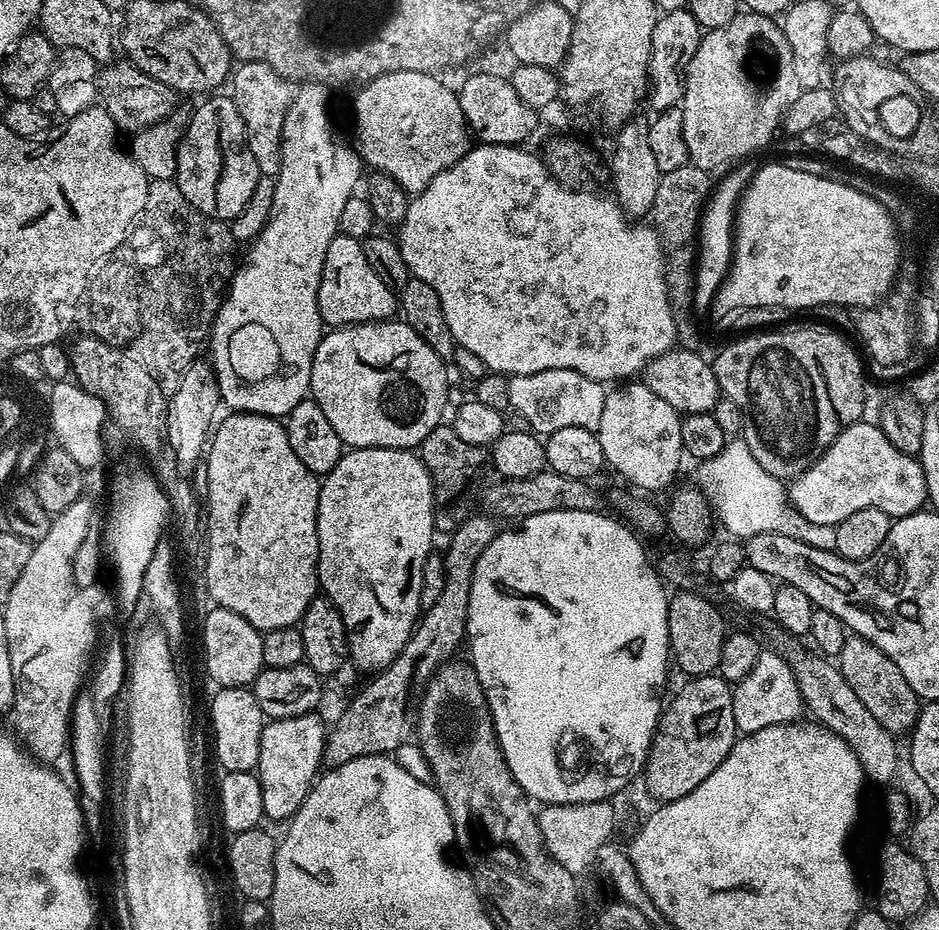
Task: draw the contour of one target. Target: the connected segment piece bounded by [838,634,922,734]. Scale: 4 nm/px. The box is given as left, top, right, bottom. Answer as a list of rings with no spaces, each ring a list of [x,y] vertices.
[[[853,634],[845,635],[844,645],[838,657],[838,667],[842,678],[850,682],[850,690],[858,694],[862,706],[886,726],[886,730],[893,734],[911,733],[912,727],[916,725],[916,719],[920,713],[922,703],[914,690],[907,685],[906,678],[902,676],[898,667],[876,646],[872,645],[860,636]]]

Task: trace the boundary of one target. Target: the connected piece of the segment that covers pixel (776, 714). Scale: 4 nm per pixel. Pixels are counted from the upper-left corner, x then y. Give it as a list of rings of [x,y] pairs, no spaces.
[[[762,650],[758,654],[758,662],[754,662],[754,667],[750,669],[750,674],[746,674],[746,678],[734,685],[732,696],[734,722],[736,731],[740,734],[762,730],[766,726],[797,723],[801,719],[800,712],[805,711],[794,670],[790,670],[788,663],[771,650]]]

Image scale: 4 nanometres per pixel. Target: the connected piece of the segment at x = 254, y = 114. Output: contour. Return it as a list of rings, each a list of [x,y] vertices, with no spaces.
[[[243,61],[231,73],[230,95],[238,106],[238,114],[242,114],[244,129],[248,135],[248,145],[254,154],[254,162],[258,162],[261,176],[276,177],[280,173],[282,162],[282,126],[286,118],[286,110],[290,110],[294,95],[293,85],[278,70],[266,66],[266,62]]]

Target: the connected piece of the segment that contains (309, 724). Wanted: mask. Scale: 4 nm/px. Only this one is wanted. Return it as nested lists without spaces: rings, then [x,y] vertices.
[[[307,712],[294,718],[268,720],[264,725],[254,771],[260,778],[262,806],[269,821],[291,820],[292,815],[302,806],[302,802],[306,802],[313,784],[318,779],[326,743],[326,724],[324,728],[318,717],[316,712]]]

